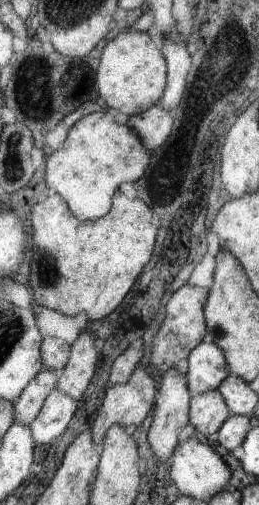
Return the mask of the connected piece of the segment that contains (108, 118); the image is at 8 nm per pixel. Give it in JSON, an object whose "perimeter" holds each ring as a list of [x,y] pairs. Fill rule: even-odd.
{"perimeter":[[[92,113],[80,119],[68,133],[64,147],[46,161],[46,191],[62,195],[80,221],[98,221],[114,209],[114,197],[124,183],[134,183],[146,175],[150,165],[148,147],[128,125],[120,125],[114,113]]]}

